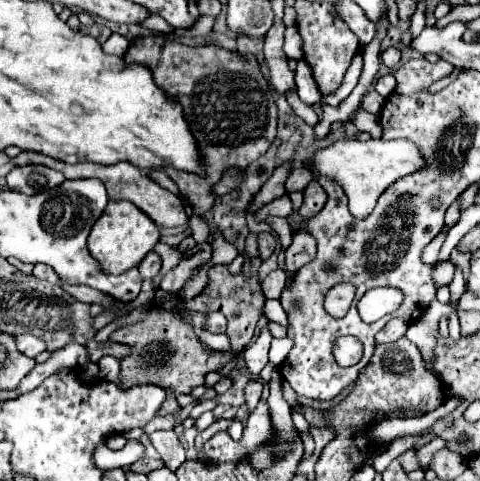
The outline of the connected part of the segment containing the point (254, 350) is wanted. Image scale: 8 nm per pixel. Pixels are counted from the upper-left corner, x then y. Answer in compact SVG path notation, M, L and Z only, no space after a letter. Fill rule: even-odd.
M266 325L266 327L260 331L258 339L256 339L252 345L248 345L244 351L240 351L240 357L246 361L246 367L248 367L254 375L258 375L258 373L264 369L264 365L268 363L270 341L272 341L272 333L270 333L270 329L268 329L268 325Z

